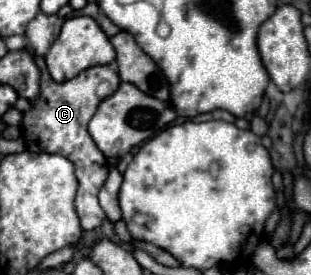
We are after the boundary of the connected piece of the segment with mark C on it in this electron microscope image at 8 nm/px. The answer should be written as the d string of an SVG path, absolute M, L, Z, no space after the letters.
M34 57L34 61L36 61L42 77L40 77L40 95L34 101L30 101L32 107L22 113L20 131L24 137L26 149L32 153L44 153L44 151L58 153L74 163L76 179L78 179L76 213L80 217L82 229L86 229L86 231L96 229L96 227L100 227L100 223L104 219L104 211L98 205L98 191L108 177L108 163L88 133L88 121L92 119L98 103L102 101L102 95L98 95L100 83L102 81L108 83L108 87L110 87L108 95L112 95L120 85L118 71L112 69L110 65L96 65L96 67L88 67L80 75L76 75L64 83L56 83L46 69L44 57Z

